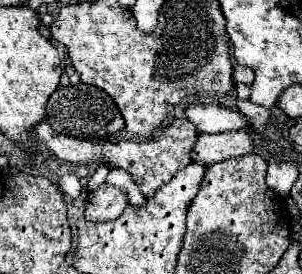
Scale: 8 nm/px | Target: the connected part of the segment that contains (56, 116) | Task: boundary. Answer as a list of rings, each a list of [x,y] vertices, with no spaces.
[[[84,82],[76,86],[58,86],[56,92],[50,96],[46,104],[46,122],[60,134],[70,138],[84,138],[84,140],[100,140],[124,130],[124,118],[114,104],[114,100],[100,88],[88,86]]]

